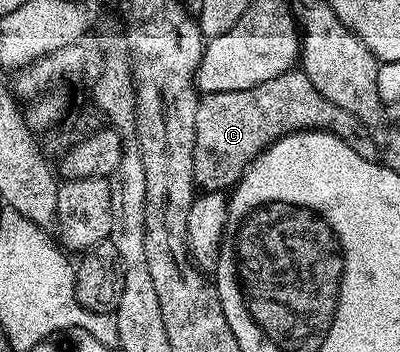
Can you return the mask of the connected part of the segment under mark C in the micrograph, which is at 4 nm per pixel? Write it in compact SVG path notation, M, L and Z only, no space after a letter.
M291 71L284 75L276 75L276 79L268 79L256 87L248 87L244 91L224 91L223 93L207 93L201 98L196 107L194 119L194 154L192 155L192 167L194 168L194 183L202 191L226 191L238 184L246 167L252 164L262 150L267 149L272 143L276 143L281 137L289 133L308 133L321 131L336 135L360 159L378 161L380 151L374 146L373 136L360 124L358 118L353 117L342 107L336 107L336 103L328 103L316 87L308 79L308 75L301 71Z

